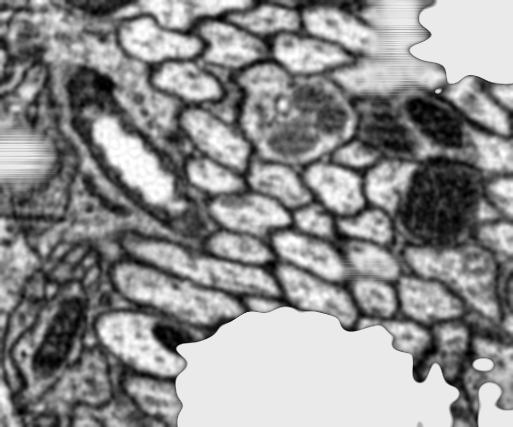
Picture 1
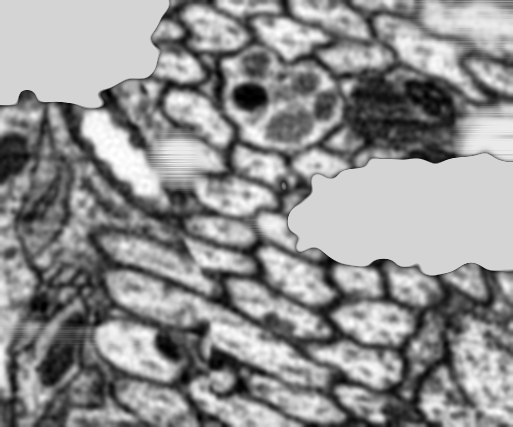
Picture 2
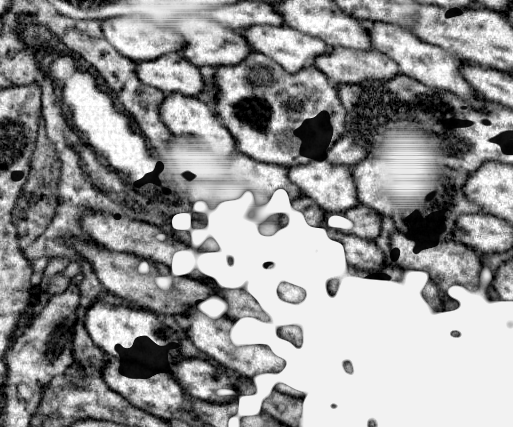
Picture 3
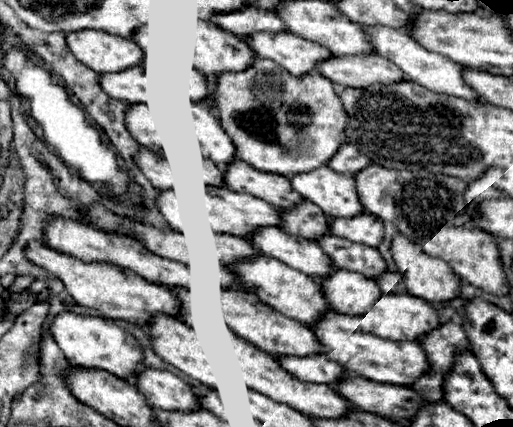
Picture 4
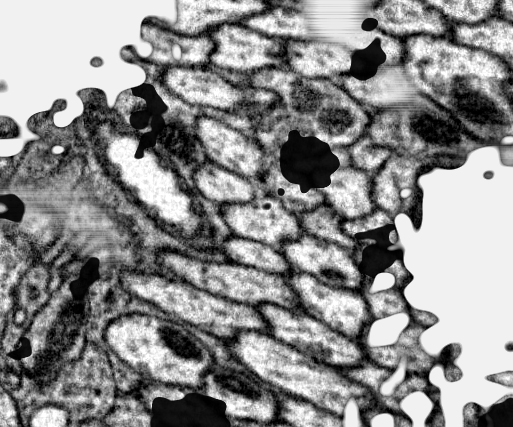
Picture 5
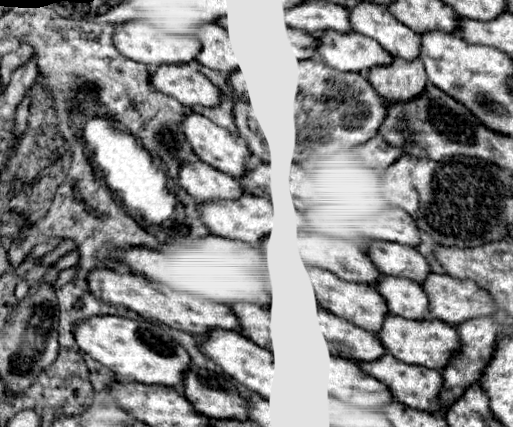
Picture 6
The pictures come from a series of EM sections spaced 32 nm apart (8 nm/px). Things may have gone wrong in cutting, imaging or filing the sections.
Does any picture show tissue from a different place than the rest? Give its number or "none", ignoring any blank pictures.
none

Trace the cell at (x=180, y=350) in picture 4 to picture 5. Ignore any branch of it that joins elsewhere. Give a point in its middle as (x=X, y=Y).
(x=283, y=366)

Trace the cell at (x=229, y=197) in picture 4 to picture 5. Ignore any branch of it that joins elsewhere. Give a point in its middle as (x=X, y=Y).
(x=265, y=220)

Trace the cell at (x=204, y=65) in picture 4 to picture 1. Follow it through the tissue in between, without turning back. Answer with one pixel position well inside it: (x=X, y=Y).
(x=228, y=47)

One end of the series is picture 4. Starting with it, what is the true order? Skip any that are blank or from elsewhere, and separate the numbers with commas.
4, 3, 2, 1, 6, 5

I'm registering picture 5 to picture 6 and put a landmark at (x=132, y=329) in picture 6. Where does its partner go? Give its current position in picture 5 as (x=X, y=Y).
(x=154, y=326)

